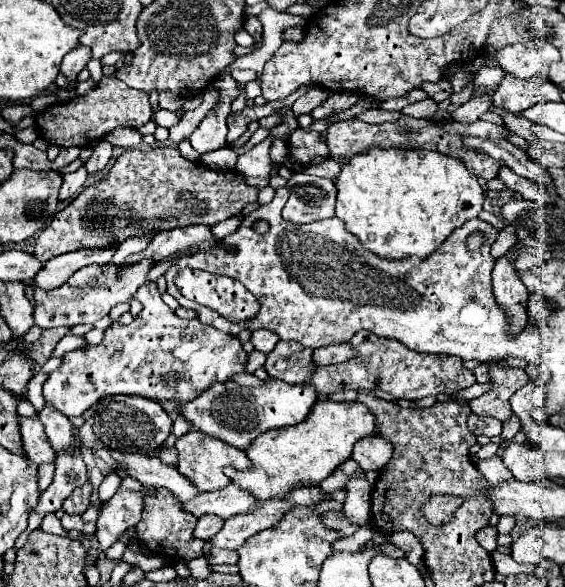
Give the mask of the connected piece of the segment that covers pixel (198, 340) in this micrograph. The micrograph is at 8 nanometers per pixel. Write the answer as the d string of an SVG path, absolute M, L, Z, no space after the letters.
M154 282L140 286L134 298L140 300L144 308L130 326L112 324L106 328L102 344L68 352L64 364L46 380L44 398L68 418L82 416L100 398L112 394L136 394L186 404L210 384L244 372L248 354L236 336L204 326L198 318L178 318L162 302Z

